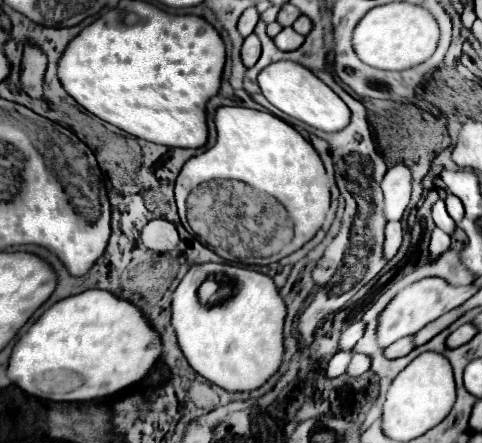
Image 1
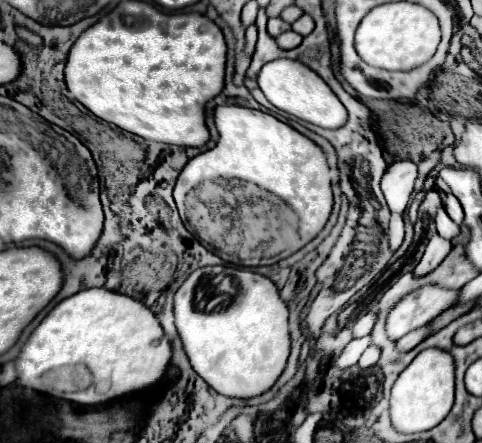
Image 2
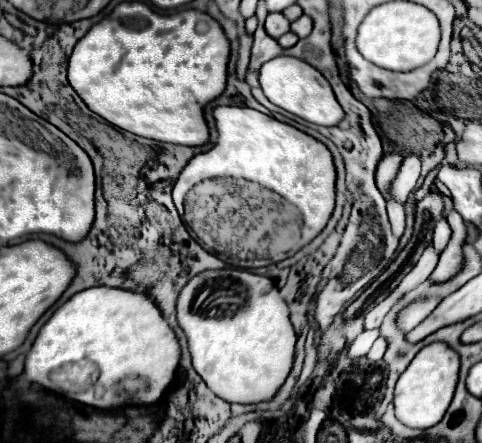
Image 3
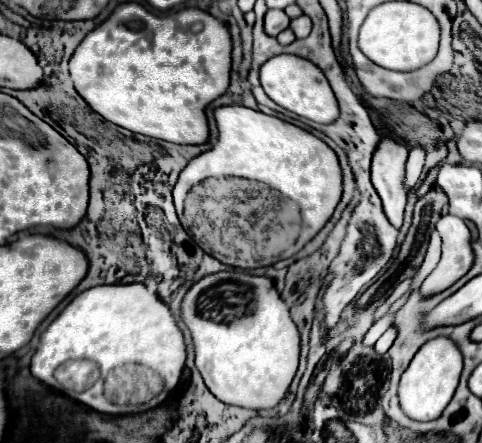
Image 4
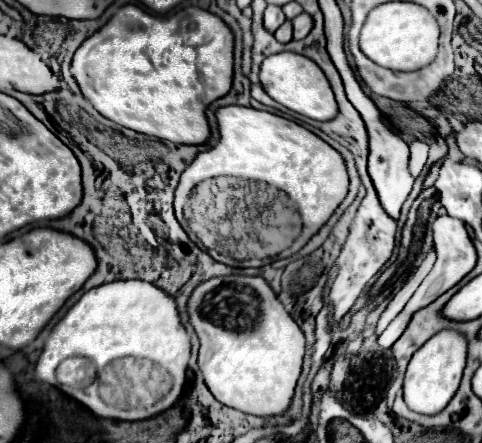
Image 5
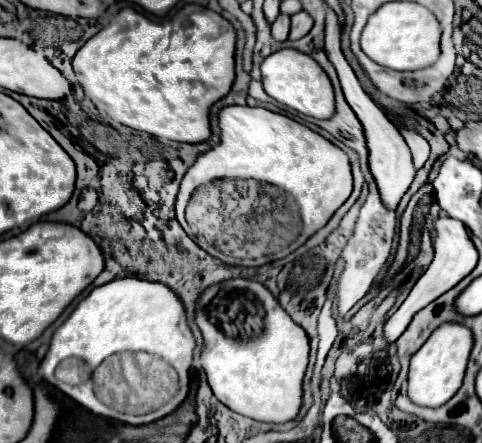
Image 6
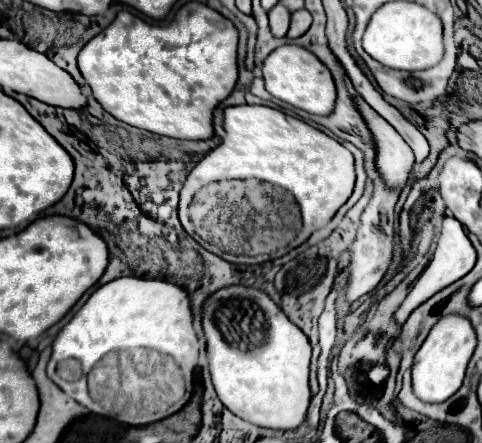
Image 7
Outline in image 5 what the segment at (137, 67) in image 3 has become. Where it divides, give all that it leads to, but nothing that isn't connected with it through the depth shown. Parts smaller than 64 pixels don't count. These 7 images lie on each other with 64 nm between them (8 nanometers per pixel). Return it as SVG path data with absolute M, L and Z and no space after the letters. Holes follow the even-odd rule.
M128 4L118 8L118 12L100 30L80 44L72 58L72 78L84 98L108 120L158 140L174 144L204 144L210 136L204 110L210 102L228 94L232 86L232 50L234 40L230 28L208 10L188 6L168 18L160 18Z

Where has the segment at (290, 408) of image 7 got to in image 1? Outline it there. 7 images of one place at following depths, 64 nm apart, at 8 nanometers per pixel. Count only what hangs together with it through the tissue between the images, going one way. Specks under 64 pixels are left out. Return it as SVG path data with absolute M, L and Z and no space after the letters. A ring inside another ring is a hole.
M216 262L194 264L182 278L172 298L172 326L176 330L178 344L188 364L206 380L222 388L228 388L228 392L250 392L254 388L260 388L278 370L282 360L284 318L286 318L286 306L278 294L278 288L274 288L274 280L262 272L244 266L216 264ZM208 276L214 276L216 282L220 284L218 290L220 298L212 304L200 304L198 288Z

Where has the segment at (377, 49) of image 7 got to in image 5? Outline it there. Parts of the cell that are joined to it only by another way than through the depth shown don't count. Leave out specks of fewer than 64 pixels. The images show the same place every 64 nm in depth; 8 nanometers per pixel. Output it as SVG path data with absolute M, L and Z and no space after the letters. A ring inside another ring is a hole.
M386 2L368 14L360 32L360 50L384 68L410 72L428 66L436 58L438 36L438 22L424 6L414 2Z

